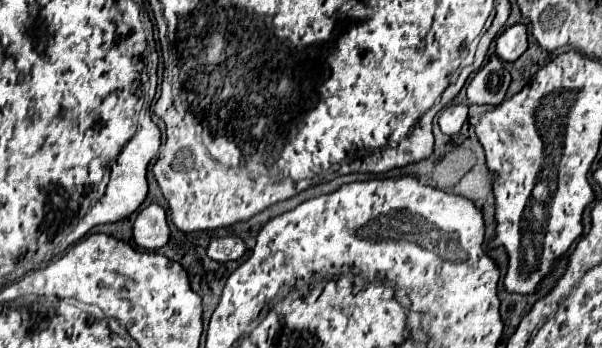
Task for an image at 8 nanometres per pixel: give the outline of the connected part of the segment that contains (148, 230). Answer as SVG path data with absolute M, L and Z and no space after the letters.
M150 204L142 208L132 226L132 240L146 248L158 250L168 242L170 230L166 224L166 212L158 204Z

